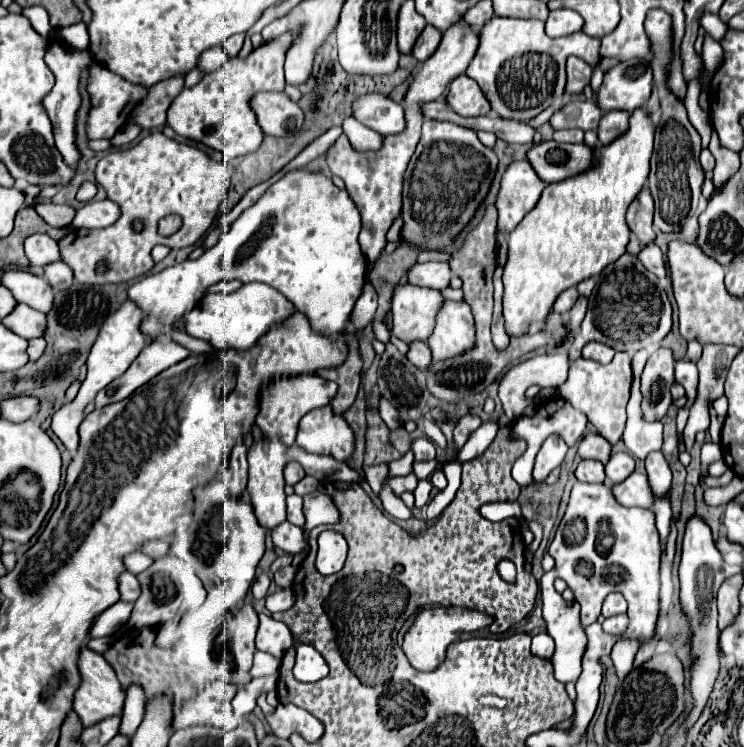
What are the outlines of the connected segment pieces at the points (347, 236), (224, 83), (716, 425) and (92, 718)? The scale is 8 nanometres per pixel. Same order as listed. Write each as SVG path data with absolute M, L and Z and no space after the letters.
M292 170L288 176L274 182L256 204L246 208L238 216L238 220L226 230L218 244L206 250L198 260L186 260L176 266L162 270L160 274L146 276L128 288L128 298L132 298L146 312L146 320L142 324L142 332L152 336L154 340L168 336L172 332L170 322L176 322L180 314L190 312L206 294L206 288L220 280L240 280L240 282L264 282L278 292L282 292L304 316L308 318L312 330L322 336L332 336L344 332L354 310L356 300L362 294L364 278L366 278L366 256L360 250L358 234L360 234L360 212L346 190L334 186L332 176L326 172L312 170Z
M280 36L252 50L244 60L228 60L220 70L206 74L196 86L182 88L182 92L172 100L168 108L168 126L184 138L220 150L226 158L256 152L264 140L264 132L260 130L256 116L250 108L250 98L256 92L284 90L282 64L290 42L292 36Z
M708 404L708 412L710 412L710 426L708 431L710 433L711 440L715 443L720 443L722 424L717 420L717 414L714 408L712 408L712 404Z
M80 648L78 668L80 668L80 690L74 694L72 710L78 714L82 726L92 726L94 722L108 716L120 716L126 694L122 692L122 686L110 664L98 652L92 652L90 648Z

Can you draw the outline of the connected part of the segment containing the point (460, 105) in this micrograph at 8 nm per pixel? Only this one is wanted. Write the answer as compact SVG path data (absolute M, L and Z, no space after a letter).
M460 74L456 80L450 82L448 104L460 116L484 116L490 112L486 96L466 74Z

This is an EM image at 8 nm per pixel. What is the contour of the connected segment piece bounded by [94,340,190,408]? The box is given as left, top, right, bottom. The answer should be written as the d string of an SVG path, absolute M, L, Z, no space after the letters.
M152 342L138 354L138 358L124 372L124 376L118 376L116 380L112 380L112 384L108 384L108 388L96 394L96 406L102 408L106 404L114 404L128 398L136 388L144 386L162 370L178 364L188 356L190 350L176 342Z

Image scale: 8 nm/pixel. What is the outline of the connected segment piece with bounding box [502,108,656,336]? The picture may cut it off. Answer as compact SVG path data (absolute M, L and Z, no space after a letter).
M636 108L630 114L628 130L618 136L608 146L596 146L594 150L594 166L588 172L580 172L574 178L546 184L536 208L528 212L528 216L518 224L518 228L510 234L508 240L508 260L504 266L504 318L506 332L510 336L522 336L528 332L528 324L532 320L544 322L558 294L578 282L600 274L610 262L618 260L620 254L626 252L626 244L630 240L630 228L626 224L626 210L632 200L640 194L648 180L650 158L654 150L654 130L656 124L642 110Z

